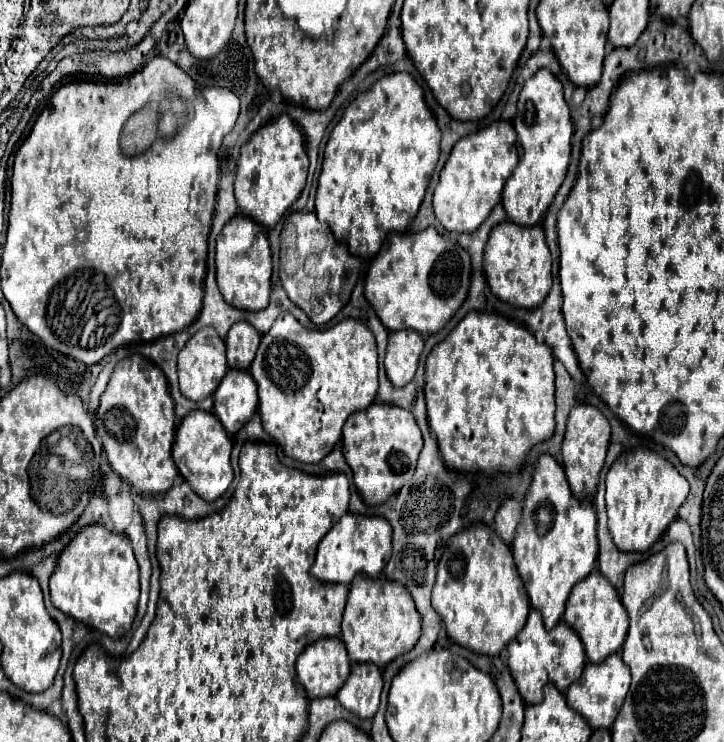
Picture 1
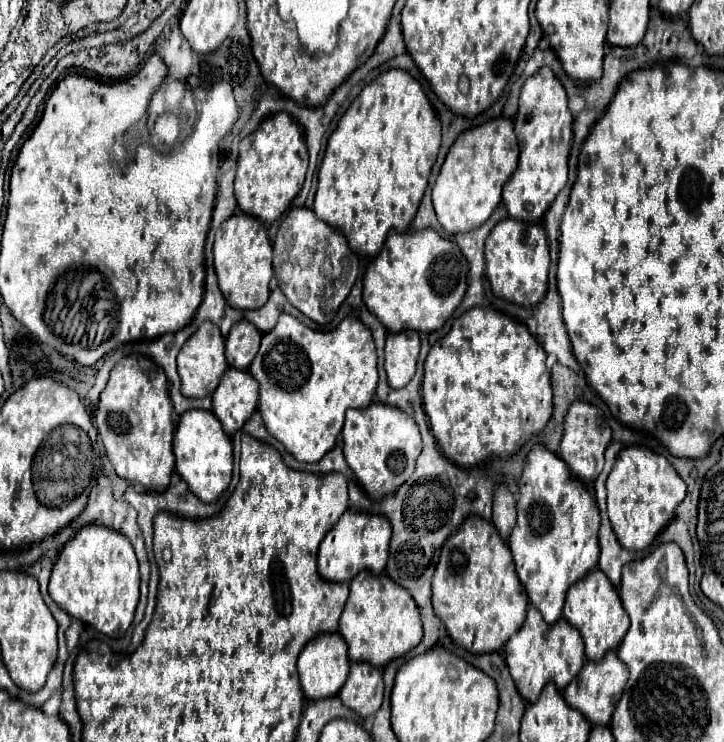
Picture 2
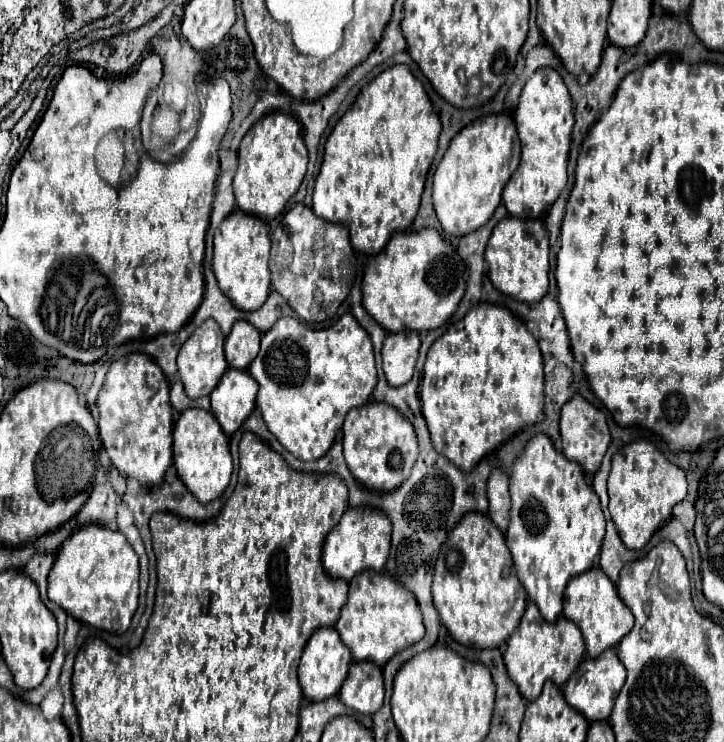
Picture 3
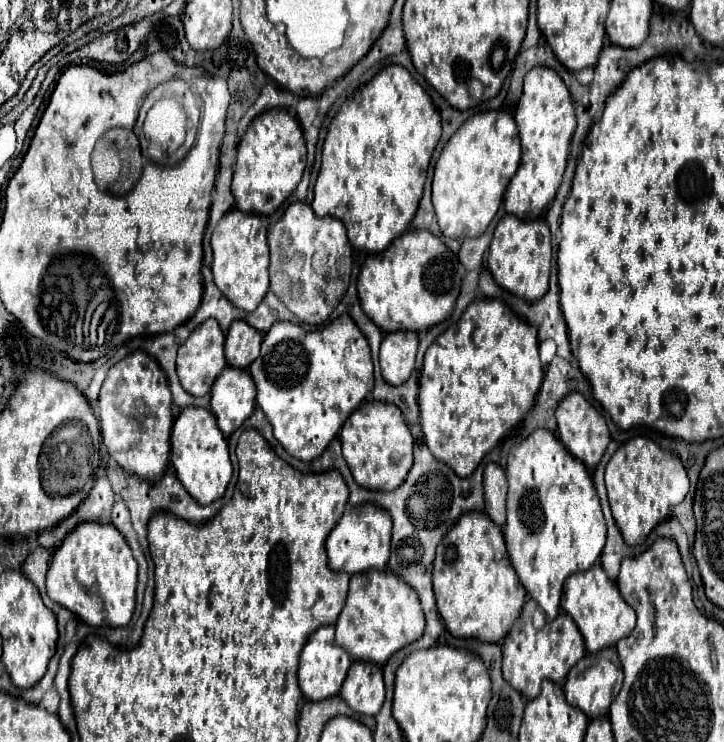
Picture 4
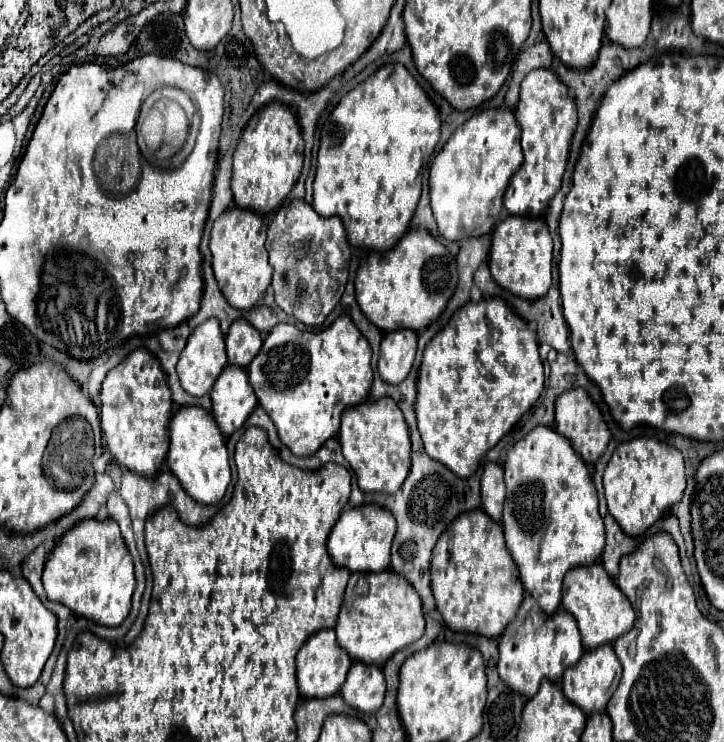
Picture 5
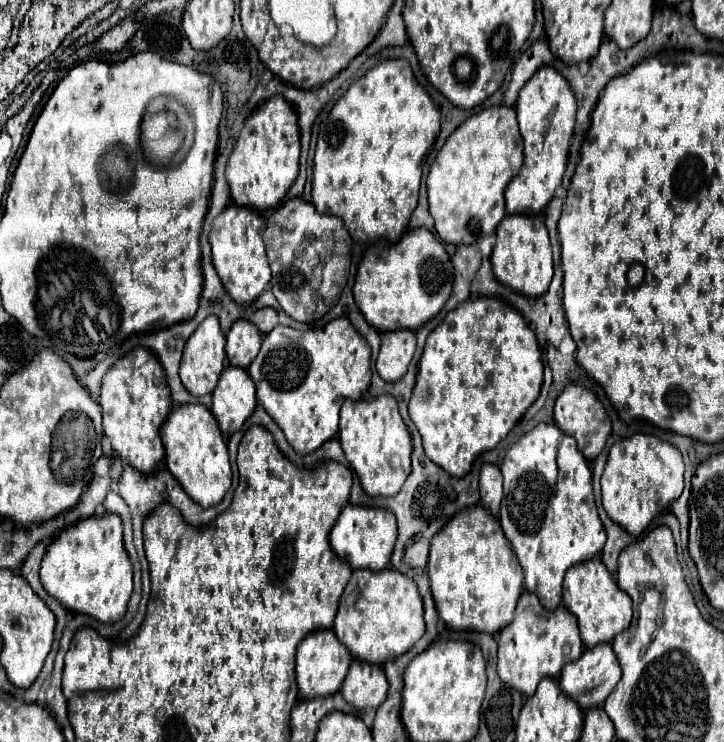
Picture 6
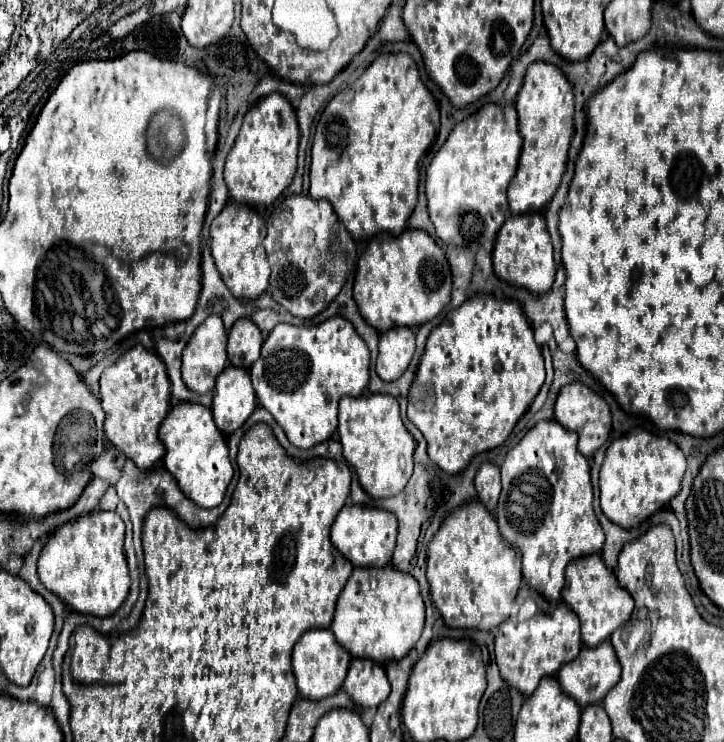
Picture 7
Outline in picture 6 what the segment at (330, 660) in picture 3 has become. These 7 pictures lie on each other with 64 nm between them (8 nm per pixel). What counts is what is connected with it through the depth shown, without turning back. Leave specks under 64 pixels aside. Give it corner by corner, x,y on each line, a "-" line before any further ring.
316,630
308,634
296,648
296,680
298,690
304,698
318,698
318,696
332,696
340,690
348,666
352,662
350,652
336,640
332,630

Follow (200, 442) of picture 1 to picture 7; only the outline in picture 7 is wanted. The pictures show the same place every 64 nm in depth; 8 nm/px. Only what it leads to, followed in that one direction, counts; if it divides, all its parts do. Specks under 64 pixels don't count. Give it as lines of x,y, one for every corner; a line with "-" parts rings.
196,402
174,404
160,426
160,440
166,448
164,464
168,472
172,472
172,478
180,484
180,490
202,508
214,508
220,504
234,476
234,468
228,458
226,438
216,428
212,410

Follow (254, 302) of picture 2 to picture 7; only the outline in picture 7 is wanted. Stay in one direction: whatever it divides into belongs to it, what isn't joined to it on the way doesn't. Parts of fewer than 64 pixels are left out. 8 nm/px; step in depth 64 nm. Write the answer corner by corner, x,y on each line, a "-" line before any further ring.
228,202
210,224
210,248
216,268
224,284
236,298
256,300
268,288
270,264
262,240
264,240
264,220
254,208
244,204

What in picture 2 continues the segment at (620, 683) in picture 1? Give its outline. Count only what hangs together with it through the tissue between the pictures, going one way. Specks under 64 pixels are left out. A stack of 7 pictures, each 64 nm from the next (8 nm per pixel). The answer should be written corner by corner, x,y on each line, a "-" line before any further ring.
608,650
600,662
588,660
582,666
576,680
572,680
572,684
568,684
564,688
564,700
568,700
568,706
582,712
590,724
594,724
594,726
610,724
614,704
620,700
626,682
628,682
628,668
622,664
616,650

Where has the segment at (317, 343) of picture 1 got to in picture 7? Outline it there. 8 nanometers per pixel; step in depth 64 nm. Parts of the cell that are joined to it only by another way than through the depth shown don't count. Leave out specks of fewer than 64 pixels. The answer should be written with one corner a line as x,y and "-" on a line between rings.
334,316
318,326
276,324
276,328
264,340
262,354
252,364
250,376
252,376
258,402
284,428
288,440
296,448
306,450
334,436
338,428
338,400
342,396
360,396
366,390
368,366
370,366
370,352
366,342
358,336
352,324
348,324
348,320

